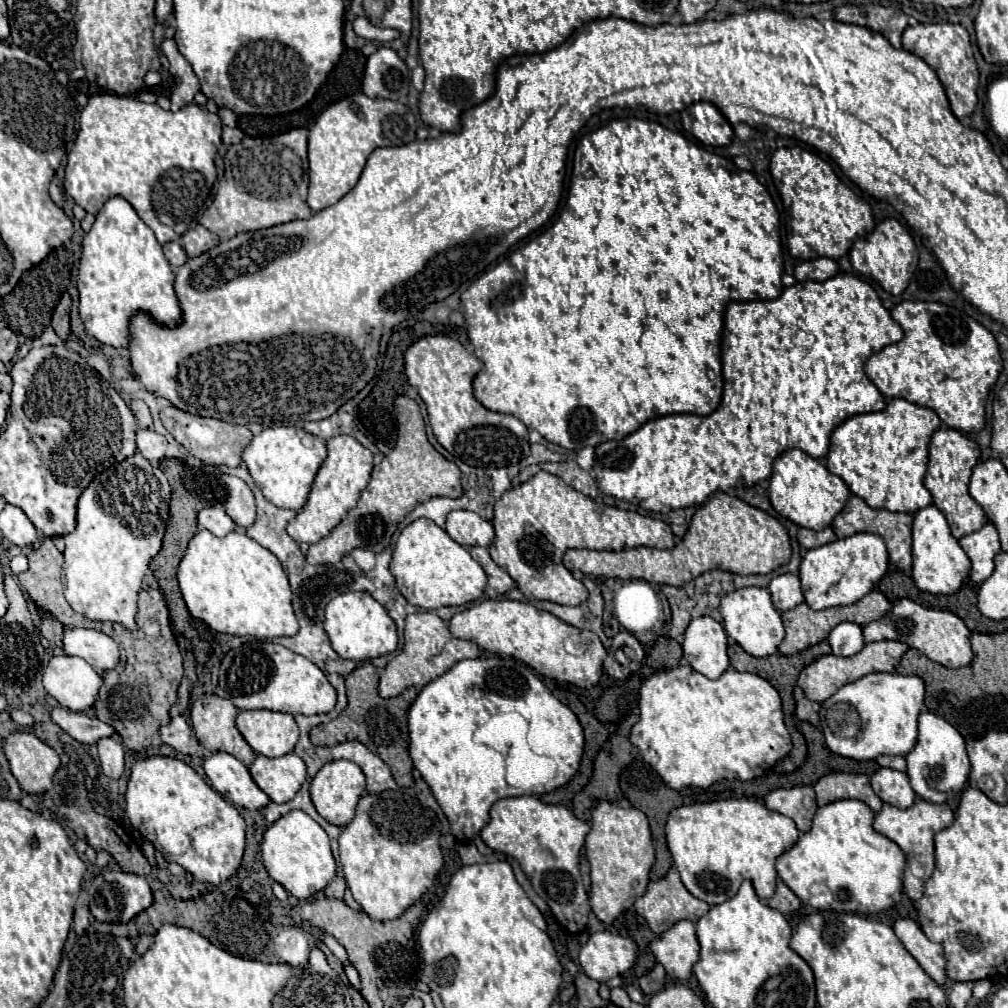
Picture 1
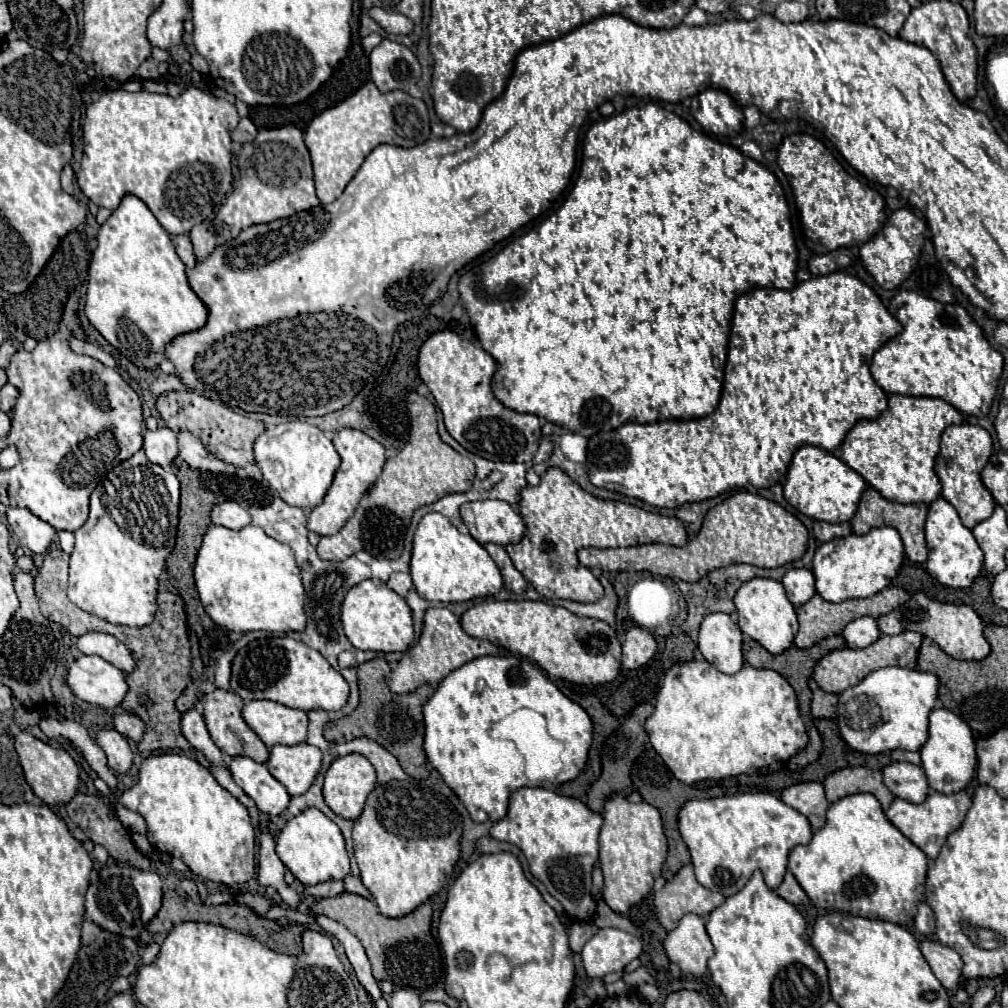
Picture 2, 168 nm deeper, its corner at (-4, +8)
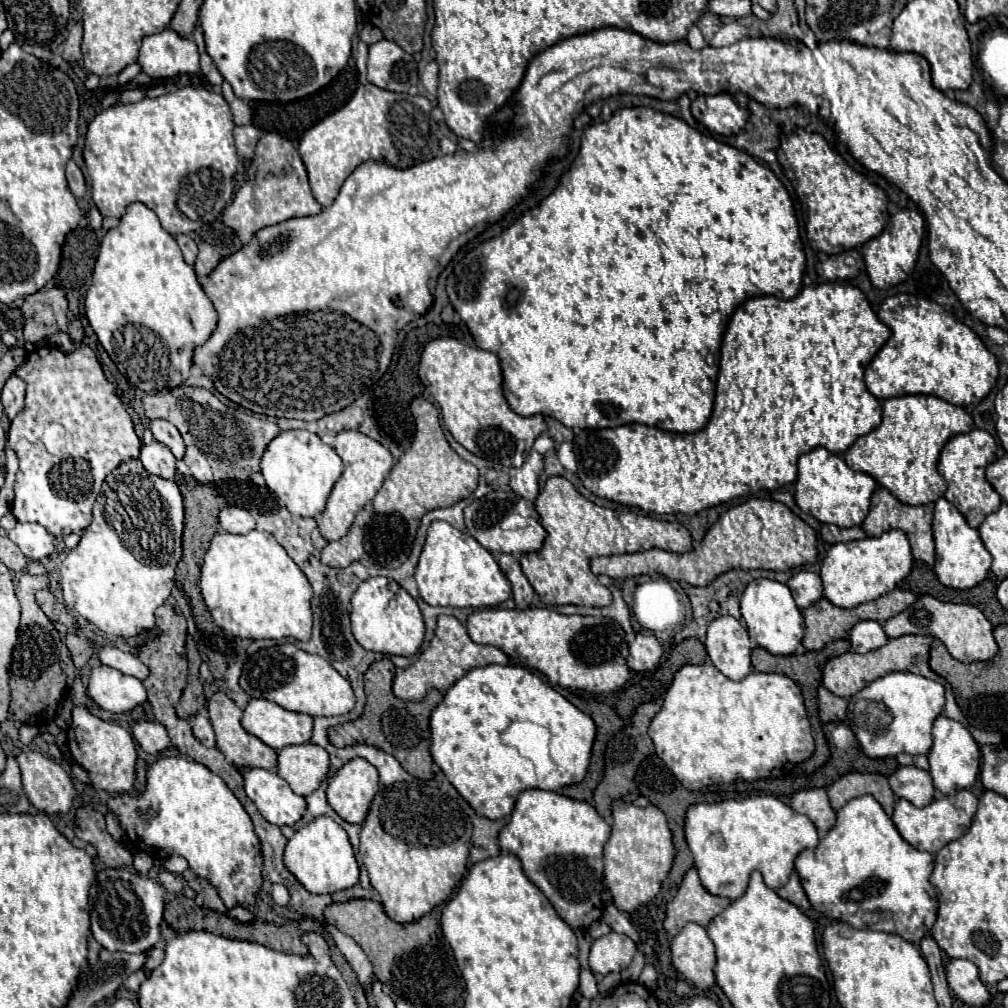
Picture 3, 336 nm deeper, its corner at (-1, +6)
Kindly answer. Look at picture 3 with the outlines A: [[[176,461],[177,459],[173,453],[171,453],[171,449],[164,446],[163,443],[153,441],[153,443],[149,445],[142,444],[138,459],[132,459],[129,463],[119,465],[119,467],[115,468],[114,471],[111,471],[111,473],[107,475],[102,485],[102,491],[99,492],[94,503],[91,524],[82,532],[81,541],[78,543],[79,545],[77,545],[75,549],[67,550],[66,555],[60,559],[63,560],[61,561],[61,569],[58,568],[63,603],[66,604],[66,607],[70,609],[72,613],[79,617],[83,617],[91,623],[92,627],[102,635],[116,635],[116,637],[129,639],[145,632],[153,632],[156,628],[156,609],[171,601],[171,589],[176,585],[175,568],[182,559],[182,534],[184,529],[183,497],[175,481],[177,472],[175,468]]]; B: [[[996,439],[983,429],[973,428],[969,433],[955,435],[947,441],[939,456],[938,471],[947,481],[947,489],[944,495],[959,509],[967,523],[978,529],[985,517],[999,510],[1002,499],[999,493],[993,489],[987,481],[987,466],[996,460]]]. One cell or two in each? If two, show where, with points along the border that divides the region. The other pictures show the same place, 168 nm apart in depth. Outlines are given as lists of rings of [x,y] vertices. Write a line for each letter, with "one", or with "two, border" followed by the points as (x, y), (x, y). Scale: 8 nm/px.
A: two, border (138, 457), (142, 466), (149, 473), (174, 480)
B: one

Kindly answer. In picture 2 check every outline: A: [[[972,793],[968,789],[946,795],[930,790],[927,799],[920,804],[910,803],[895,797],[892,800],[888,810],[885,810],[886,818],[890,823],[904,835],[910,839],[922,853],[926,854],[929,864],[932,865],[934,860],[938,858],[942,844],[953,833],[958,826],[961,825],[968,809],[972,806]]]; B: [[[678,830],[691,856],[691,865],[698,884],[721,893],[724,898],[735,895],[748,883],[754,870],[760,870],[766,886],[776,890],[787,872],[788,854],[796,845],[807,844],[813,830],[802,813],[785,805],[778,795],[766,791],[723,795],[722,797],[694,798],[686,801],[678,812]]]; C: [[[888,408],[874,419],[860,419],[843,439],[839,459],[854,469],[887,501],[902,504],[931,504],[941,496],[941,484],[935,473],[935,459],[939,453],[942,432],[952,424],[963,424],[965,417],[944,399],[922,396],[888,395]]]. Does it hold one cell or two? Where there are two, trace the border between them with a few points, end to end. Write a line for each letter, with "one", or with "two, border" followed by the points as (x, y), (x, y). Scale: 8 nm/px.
A: one
B: one
C: one

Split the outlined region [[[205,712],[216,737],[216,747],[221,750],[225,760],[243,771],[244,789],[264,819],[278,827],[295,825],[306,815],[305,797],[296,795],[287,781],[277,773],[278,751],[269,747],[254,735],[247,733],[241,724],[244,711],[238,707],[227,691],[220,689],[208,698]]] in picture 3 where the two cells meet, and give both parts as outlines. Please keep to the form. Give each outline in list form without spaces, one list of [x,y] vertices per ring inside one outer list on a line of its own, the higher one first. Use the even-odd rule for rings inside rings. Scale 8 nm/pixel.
[[[224,689],[216,691],[207,702],[205,712],[215,733],[216,747],[221,750],[228,763],[232,763],[242,771],[253,768],[277,770],[278,751],[243,729],[241,721],[244,711],[234,703],[227,691]]]
[[[246,769],[243,778],[247,797],[269,823],[280,828],[292,826],[306,815],[305,797],[296,795],[277,770]]]

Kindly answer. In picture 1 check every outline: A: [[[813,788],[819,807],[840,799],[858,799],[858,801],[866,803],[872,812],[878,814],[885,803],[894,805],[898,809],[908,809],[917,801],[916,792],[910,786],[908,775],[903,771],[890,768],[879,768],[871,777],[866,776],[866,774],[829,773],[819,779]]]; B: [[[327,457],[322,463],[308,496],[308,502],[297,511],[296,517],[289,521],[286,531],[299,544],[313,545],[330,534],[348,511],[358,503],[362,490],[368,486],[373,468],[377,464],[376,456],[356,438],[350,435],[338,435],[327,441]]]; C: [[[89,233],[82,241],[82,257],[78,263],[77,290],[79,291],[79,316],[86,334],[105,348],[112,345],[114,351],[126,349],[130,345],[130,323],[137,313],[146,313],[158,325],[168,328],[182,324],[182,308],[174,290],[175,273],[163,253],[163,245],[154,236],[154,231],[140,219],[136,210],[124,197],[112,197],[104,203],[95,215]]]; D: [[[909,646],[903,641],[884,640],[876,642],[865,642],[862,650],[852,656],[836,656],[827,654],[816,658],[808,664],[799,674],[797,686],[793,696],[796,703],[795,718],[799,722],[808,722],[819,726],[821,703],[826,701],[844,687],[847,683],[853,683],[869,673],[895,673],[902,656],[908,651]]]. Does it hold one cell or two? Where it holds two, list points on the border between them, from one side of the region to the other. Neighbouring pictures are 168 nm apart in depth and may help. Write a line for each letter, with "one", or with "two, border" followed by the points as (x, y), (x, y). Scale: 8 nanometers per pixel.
A: two, border (870, 777), (871, 789), (884, 803)
B: one
C: one
D: two, border (797, 685), (807, 698), (820, 703)

